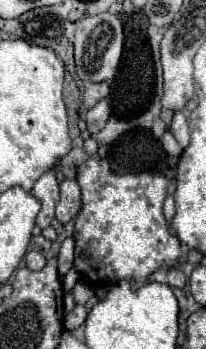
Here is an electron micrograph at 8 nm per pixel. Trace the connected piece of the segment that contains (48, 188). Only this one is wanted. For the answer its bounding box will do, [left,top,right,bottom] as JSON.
[31,172,59,228]

